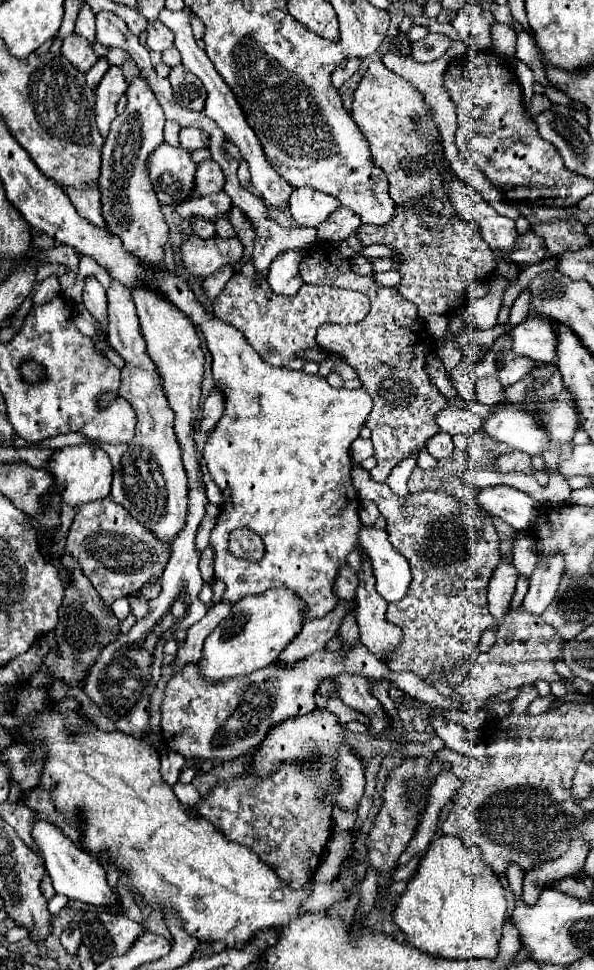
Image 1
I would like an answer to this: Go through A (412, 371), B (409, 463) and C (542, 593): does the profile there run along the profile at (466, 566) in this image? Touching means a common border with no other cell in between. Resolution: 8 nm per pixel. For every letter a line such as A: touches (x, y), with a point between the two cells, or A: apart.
A: touches (375, 479)
B: touches (394, 492)
C: apart

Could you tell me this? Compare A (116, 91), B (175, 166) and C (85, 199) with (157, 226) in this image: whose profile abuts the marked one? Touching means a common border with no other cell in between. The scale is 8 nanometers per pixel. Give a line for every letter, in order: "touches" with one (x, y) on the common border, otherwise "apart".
A: touches (109, 126)
B: touches (149, 177)
C: touches (101, 209)

